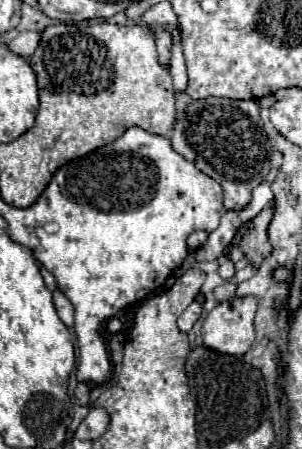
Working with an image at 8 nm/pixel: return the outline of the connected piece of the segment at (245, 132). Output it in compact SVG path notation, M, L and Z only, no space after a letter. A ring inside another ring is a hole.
M205 97L191 101L185 115L175 123L171 145L223 187L223 203L227 209L243 209L251 199L251 191L265 181L269 171L267 133L263 131L259 105L253 99Z

